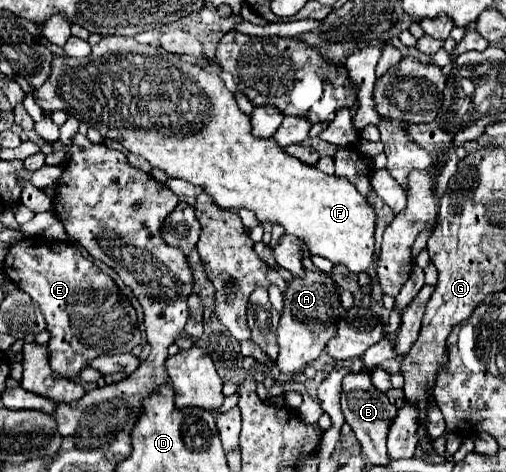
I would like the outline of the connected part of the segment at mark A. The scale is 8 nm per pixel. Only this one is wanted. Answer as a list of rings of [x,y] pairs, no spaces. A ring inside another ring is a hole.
[[[305,270],[303,276],[293,276],[287,282],[283,302],[285,306],[277,328],[277,344],[279,344],[277,366],[281,372],[295,374],[303,372],[323,352],[325,344],[337,334],[337,322],[341,318],[339,314],[343,312],[343,306],[337,282],[325,272],[309,272],[309,270]]]

